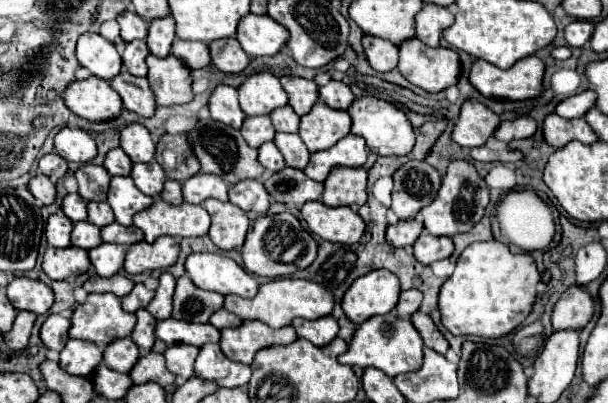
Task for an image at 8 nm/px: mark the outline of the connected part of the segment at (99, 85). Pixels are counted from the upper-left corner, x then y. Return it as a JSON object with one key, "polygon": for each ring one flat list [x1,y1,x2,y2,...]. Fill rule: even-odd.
{"polygon":[[99,77,73,81,63,97,67,107,87,121,109,121,119,117,123,109,117,91]]}

